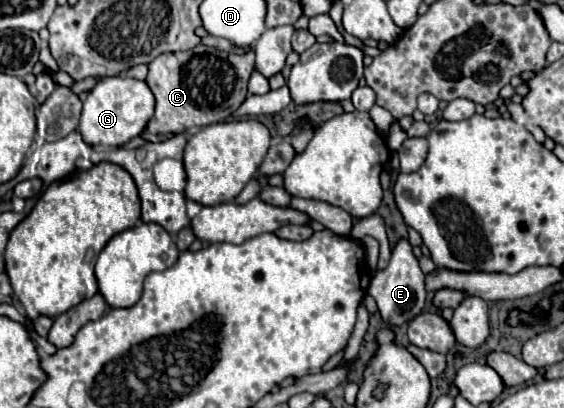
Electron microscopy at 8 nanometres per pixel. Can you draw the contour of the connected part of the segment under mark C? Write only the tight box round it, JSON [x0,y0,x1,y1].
[147,44,253,134]

